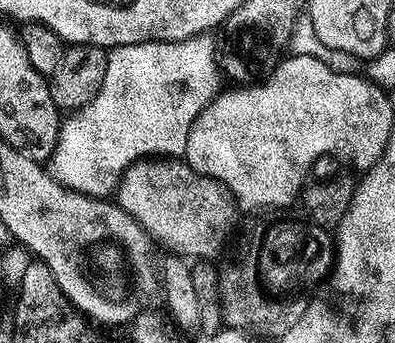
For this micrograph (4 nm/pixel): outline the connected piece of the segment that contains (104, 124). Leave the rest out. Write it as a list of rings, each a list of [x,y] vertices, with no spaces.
[[[200,35],[190,37],[184,41],[149,41],[142,42],[140,45],[117,46],[108,52],[105,79],[99,88],[99,96],[94,97],[85,108],[78,110],[78,112],[72,116],[75,117],[72,121],[64,120],[62,122],[59,131],[59,142],[49,162],[49,172],[51,176],[67,186],[67,188],[75,189],[78,193],[84,193],[86,197],[101,197],[107,199],[116,192],[117,182],[122,178],[127,168],[135,164],[135,162],[144,159],[182,158],[187,151],[189,131],[193,127],[197,115],[201,115],[201,111],[205,111],[207,104],[215,100],[217,96],[217,90],[215,90],[215,88],[218,87],[219,81],[221,82],[221,74],[215,64],[215,43],[210,36]]]

